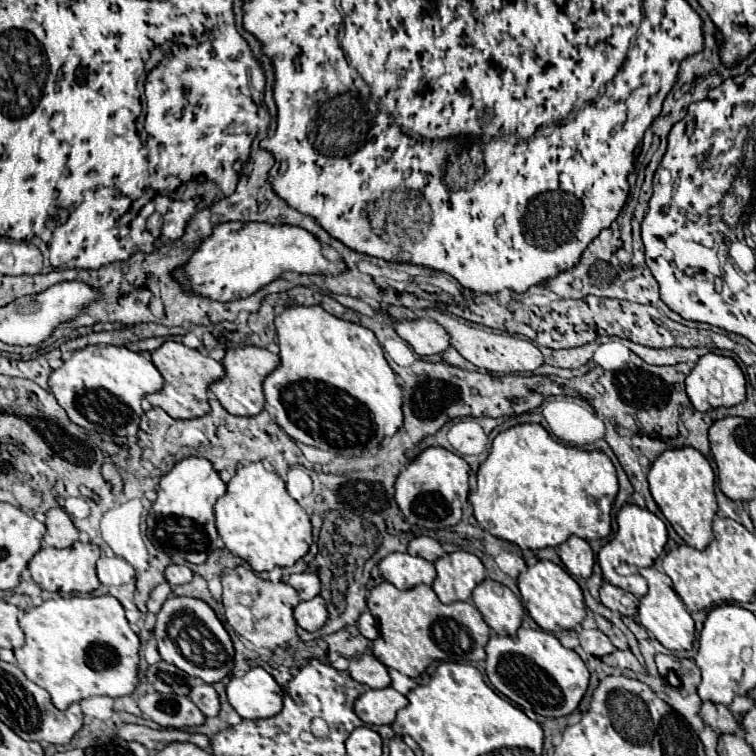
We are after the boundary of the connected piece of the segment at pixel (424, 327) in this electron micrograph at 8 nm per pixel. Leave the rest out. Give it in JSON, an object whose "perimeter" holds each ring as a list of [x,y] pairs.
{"perimeter":[[[428,318],[396,322],[394,330],[420,356],[440,354],[440,352],[444,352],[450,346],[448,332],[438,322],[428,320]]]}

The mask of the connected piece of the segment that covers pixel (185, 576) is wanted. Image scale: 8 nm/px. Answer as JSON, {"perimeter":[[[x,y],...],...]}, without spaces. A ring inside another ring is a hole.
{"perimeter":[[[170,564],[166,568],[166,580],[172,584],[172,586],[178,586],[178,584],[186,584],[192,580],[194,572],[188,568],[188,566],[176,566],[176,564]]]}

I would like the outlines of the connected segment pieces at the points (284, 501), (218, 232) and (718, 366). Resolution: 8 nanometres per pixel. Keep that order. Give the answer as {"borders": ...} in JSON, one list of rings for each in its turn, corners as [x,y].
{"borders":[[[[260,462],[242,464],[228,482],[226,494],[214,506],[216,528],[226,548],[246,560],[254,572],[294,566],[312,544],[312,526],[304,508],[290,498],[284,480]]],[[[226,222],[214,228],[212,236],[198,246],[188,264],[174,272],[174,278],[184,288],[190,288],[202,296],[230,302],[258,292],[270,282],[282,278],[286,272],[334,276],[346,272],[346,262],[342,258],[328,260],[322,254],[322,242],[304,228],[288,224]]],[[[710,352],[710,354],[702,356],[698,360],[698,364],[692,368],[692,372],[688,374],[686,392],[690,396],[692,406],[698,412],[706,412],[706,410],[718,408],[718,406],[736,406],[746,400],[746,378],[732,358]]]]}

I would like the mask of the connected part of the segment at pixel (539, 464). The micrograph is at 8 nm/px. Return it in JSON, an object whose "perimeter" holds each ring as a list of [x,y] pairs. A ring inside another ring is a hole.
{"perimeter":[[[518,424],[500,432],[486,462],[478,470],[476,492],[470,494],[474,516],[486,532],[518,544],[522,550],[556,548],[570,536],[584,540],[606,538],[612,532],[612,504],[618,494],[618,476],[612,460],[602,450],[582,450],[554,440],[540,424]]]}

